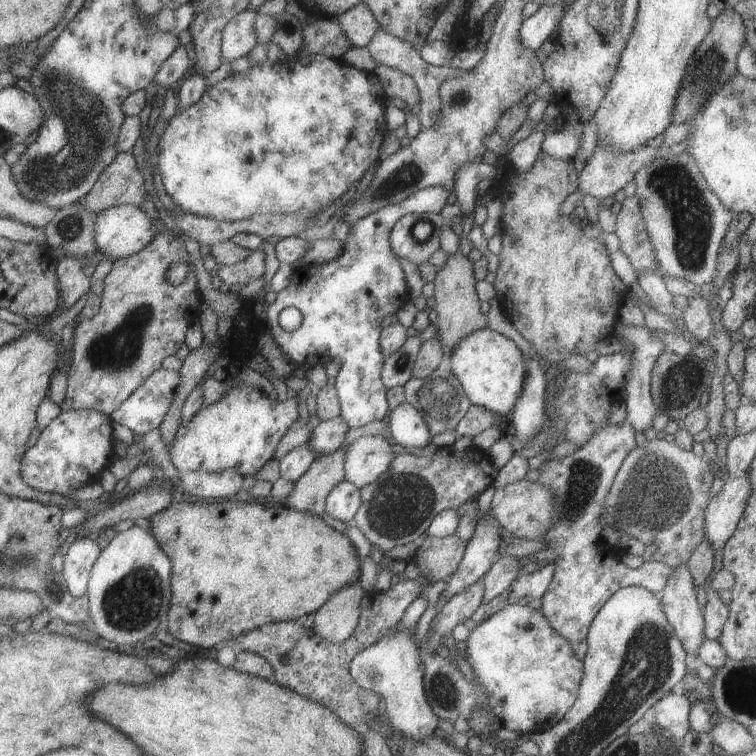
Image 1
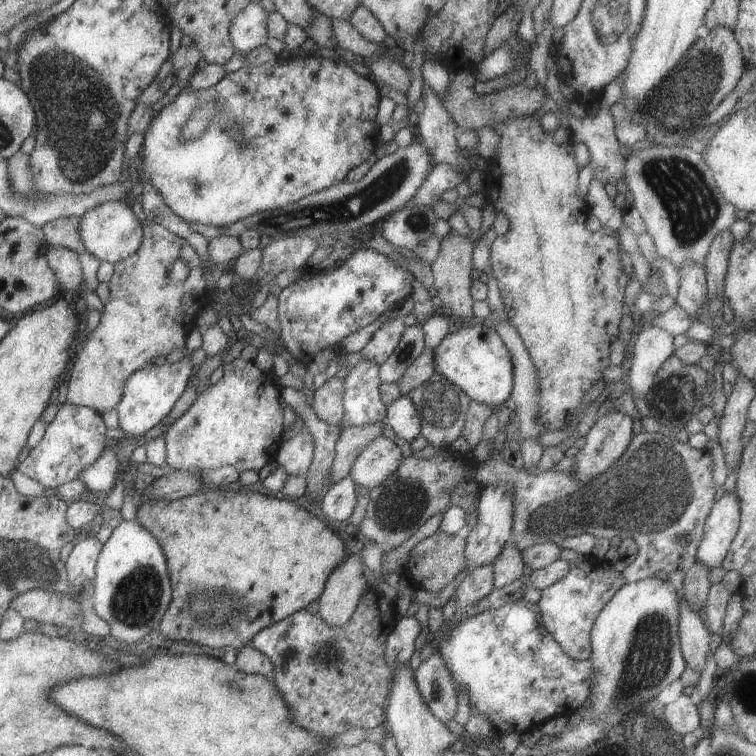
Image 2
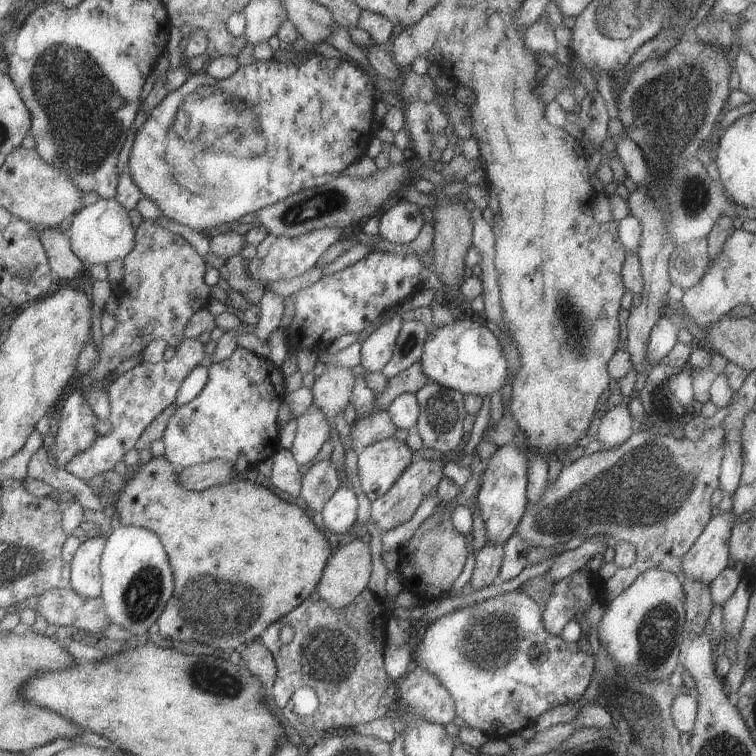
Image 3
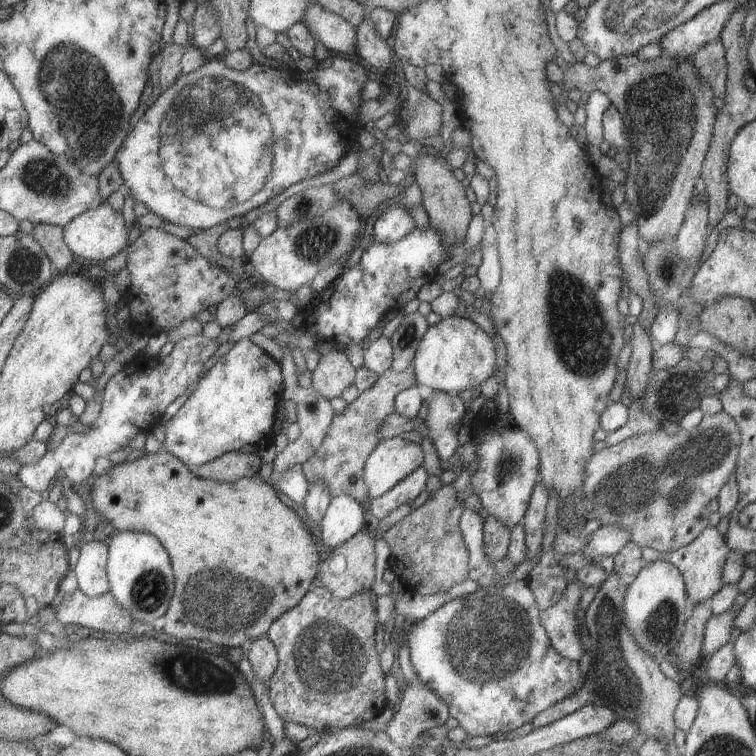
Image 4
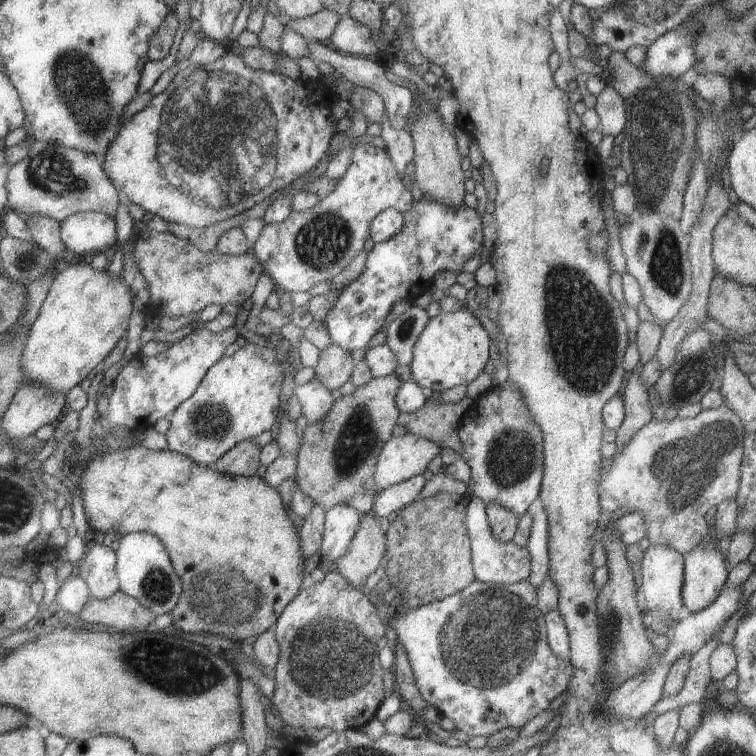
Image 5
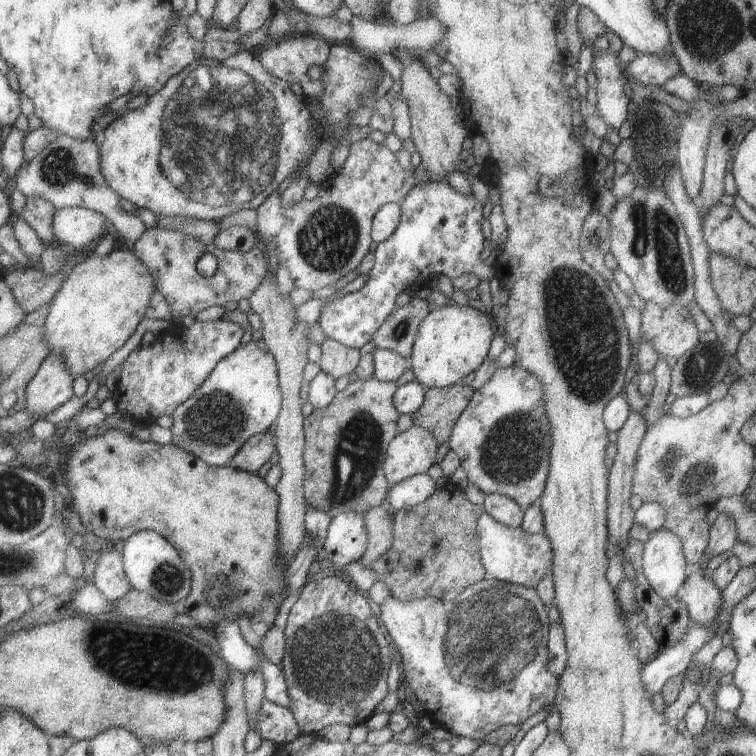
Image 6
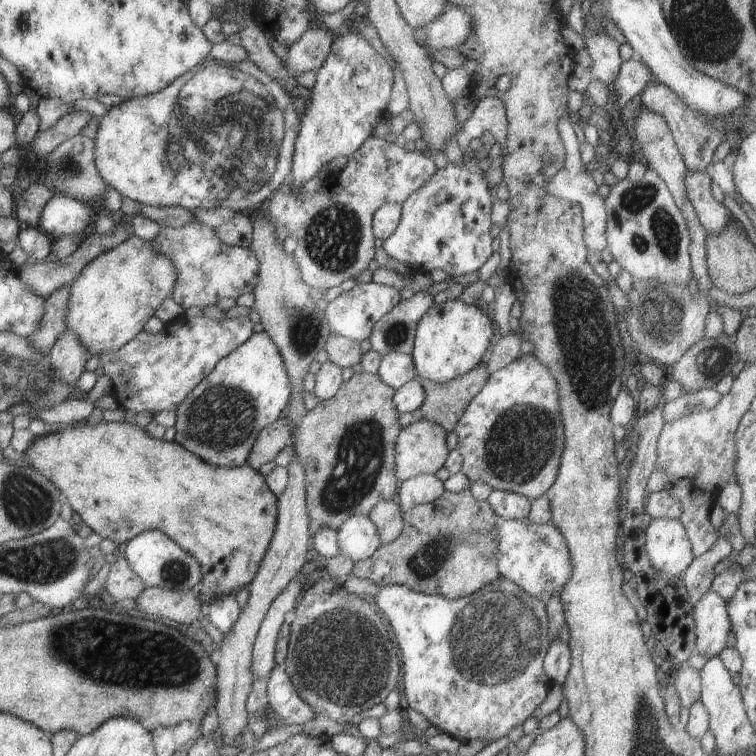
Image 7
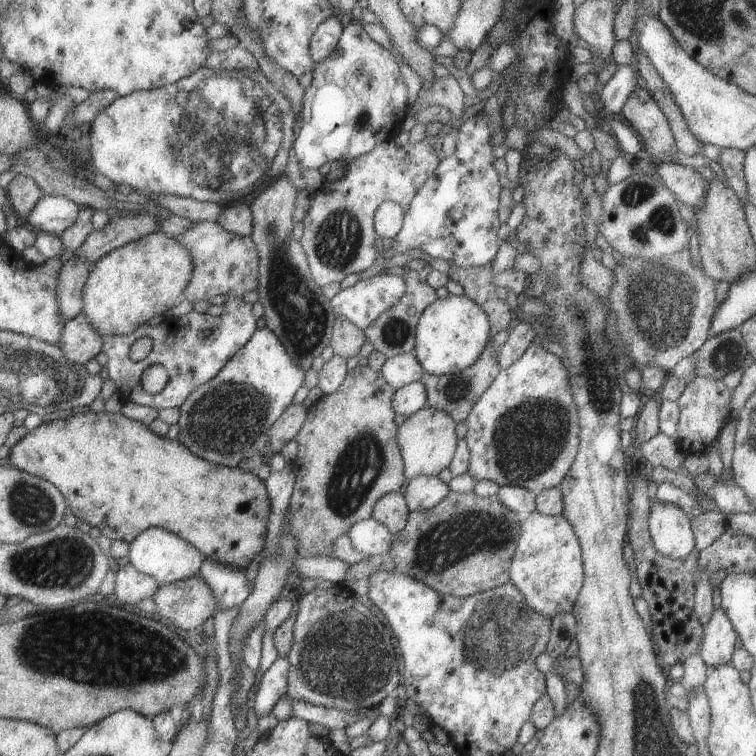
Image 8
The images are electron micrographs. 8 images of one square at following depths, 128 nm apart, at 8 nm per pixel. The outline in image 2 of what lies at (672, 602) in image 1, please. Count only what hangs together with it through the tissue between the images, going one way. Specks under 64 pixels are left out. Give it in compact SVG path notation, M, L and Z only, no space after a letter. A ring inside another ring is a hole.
M680 593L678 599L680 600L678 606L680 651L686 666L700 672L705 664L705 656L709 652L711 632L699 619L697 613L686 605Z

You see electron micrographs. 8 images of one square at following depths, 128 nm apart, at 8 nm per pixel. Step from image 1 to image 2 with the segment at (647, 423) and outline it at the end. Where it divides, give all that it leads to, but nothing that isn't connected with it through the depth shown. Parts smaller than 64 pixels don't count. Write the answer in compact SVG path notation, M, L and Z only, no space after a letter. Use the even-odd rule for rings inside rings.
M659 327L641 329L633 344L633 358L628 372L631 391L643 398L661 363L673 352L673 336Z

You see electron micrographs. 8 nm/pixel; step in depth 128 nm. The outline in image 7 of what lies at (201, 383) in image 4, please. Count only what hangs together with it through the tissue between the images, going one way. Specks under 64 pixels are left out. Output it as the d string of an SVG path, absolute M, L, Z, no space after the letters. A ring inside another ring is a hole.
M264 330L253 333L243 344L221 358L213 370L177 405L176 433L172 440L209 464L220 467L247 465L256 436L264 426L283 416L291 391L292 386L277 347Z

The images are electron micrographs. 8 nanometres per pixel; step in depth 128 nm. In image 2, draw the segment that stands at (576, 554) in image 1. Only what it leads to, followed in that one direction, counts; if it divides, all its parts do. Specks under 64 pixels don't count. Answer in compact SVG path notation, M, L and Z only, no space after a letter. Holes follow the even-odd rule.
M612 410L601 415L585 434L585 444L583 450L579 450L574 456L577 463L571 467L574 479L586 483L596 474L606 471L611 463L617 460L629 441L633 438L633 424L631 417L618 410ZM591 556L570 561L570 568L562 579L540 590L537 606L545 630L557 641L561 650L572 659L590 658L590 632L599 611L611 600L612 594L624 584L622 576L608 564L597 562Z

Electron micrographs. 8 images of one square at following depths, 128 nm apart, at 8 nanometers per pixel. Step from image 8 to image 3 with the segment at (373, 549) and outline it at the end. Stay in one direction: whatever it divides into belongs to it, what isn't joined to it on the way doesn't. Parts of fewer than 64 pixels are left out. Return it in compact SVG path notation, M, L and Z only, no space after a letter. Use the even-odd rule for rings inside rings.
M343 486L337 488L321 508L326 532L338 535L350 531L351 524L357 518L356 510L357 498L352 490Z

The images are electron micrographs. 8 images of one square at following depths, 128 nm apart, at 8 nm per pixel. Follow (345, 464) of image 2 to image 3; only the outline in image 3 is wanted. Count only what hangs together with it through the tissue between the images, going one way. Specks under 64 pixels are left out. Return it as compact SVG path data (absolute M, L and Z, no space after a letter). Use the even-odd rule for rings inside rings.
M386 410L357 419L350 427L351 450L357 453L375 442L393 437L396 430Z

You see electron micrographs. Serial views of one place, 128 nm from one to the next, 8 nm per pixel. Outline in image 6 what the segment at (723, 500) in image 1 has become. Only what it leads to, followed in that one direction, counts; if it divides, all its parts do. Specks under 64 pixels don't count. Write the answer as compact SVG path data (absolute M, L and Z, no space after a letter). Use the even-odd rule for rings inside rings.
M701 566L689 567L688 577L683 582L687 590L682 596L682 602L686 606L689 619L695 624L711 623L720 611L722 594L711 583L710 574Z

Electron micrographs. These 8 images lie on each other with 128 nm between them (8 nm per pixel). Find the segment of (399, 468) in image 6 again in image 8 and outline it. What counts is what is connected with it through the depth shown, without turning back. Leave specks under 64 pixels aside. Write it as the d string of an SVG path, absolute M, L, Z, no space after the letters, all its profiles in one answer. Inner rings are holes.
M427 404L405 417L398 426L395 439L400 450L405 478L411 480L419 475L436 477L443 468L448 467L458 441L455 435L456 424L451 415L442 410L432 409Z

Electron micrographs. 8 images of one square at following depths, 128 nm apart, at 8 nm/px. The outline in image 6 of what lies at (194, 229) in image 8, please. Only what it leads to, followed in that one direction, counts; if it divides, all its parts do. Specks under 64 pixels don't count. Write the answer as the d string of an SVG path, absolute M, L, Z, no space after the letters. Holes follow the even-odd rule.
M155 226L146 228L132 247L152 277L156 278L156 290L166 298L174 322L185 316L194 318L199 310L209 306L221 306L231 300L237 302L241 298L248 298L267 272L267 260L263 247L259 244L244 253L228 251L217 248L213 242L204 243L184 232L160 229ZM206 252L215 256L217 265L215 272L204 278L195 271L195 262Z

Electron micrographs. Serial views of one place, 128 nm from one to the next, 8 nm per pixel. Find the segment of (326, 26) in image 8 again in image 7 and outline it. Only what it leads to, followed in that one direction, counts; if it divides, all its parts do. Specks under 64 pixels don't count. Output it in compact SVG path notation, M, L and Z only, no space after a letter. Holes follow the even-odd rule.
M324 26L309 27L291 46L285 59L280 61L295 78L297 72L316 71L324 64L333 37Z

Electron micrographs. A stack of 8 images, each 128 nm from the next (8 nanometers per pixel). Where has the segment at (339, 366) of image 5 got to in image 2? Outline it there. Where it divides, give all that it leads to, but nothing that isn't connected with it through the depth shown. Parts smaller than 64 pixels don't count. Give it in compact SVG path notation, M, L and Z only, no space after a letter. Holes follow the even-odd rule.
M336 376L326 378L325 382L313 392L311 401L313 412L319 420L331 426L338 426L344 415L342 405L343 381L344 379Z

